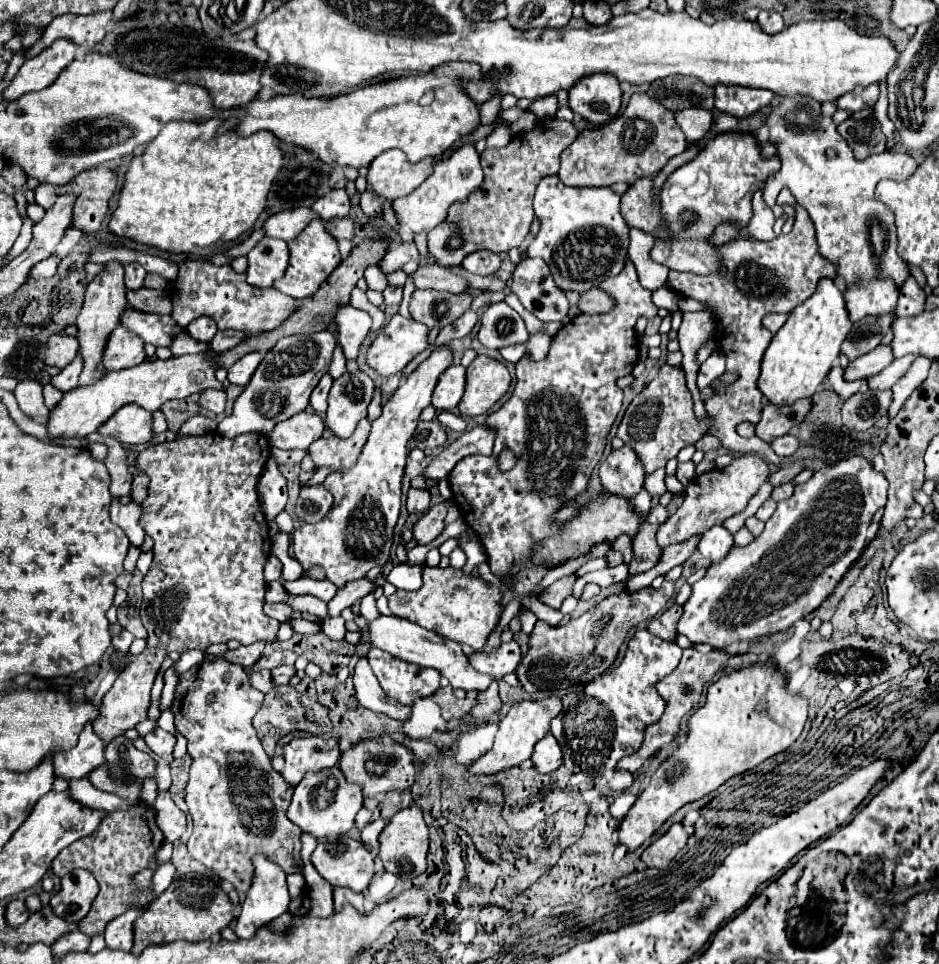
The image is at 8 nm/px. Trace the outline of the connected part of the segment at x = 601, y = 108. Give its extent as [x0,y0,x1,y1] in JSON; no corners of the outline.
[569,73,621,125]

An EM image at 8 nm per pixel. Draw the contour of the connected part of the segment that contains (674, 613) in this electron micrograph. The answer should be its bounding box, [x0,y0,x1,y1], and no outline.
[647,605,681,641]

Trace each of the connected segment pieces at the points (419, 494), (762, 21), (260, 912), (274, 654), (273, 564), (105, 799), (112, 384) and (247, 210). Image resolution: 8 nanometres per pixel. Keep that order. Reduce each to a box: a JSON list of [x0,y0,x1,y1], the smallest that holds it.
[[407,489,431,513],[757,11,785,35],[235,855,289,939],[247,651,295,671],[265,555,281,581],[69,777,125,811],[47,351,223,437],[107,119,281,253]]

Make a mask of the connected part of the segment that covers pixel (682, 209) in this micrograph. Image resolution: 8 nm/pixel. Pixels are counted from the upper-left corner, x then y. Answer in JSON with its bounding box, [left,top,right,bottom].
[651,133,779,275]

